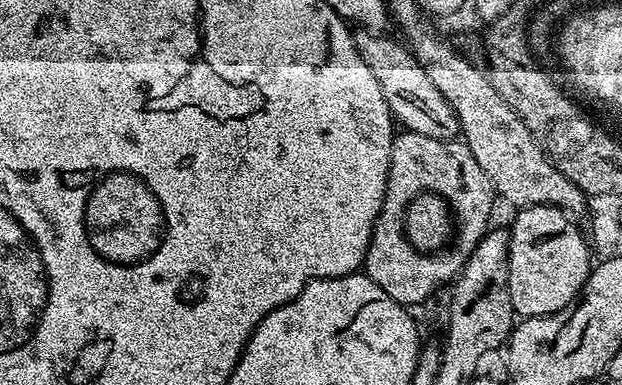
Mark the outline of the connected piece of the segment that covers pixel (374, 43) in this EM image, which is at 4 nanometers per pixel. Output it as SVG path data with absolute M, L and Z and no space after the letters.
M359 31L354 34L357 51L361 59L365 59L365 67L373 71L377 84L381 86L381 95L385 95L385 103L391 108L392 118L409 133L429 135L442 141L458 138L459 120L455 118L453 107L449 107L445 95L437 91L433 79L429 79L421 63L417 63L402 40L394 41L391 37L383 36L387 35L379 31Z

